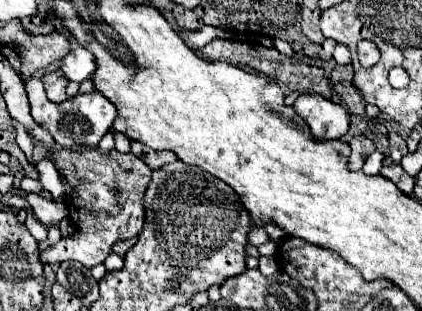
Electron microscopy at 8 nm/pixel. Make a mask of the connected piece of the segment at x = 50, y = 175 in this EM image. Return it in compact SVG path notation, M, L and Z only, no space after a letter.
M42 159L35 167L41 175L42 188L52 195L54 201L64 202L66 197L61 176L52 162Z

